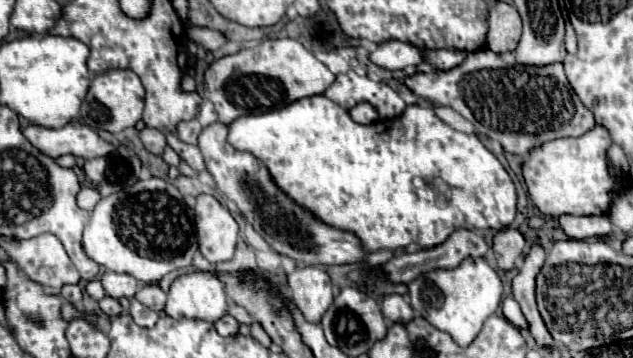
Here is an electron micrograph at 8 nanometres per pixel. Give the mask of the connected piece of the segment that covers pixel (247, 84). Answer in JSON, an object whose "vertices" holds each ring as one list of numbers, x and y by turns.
{"vertices":[[294,39,260,41,256,47,240,49,234,55,214,61,204,75,208,99,214,103,218,119,224,125,230,125,242,115,280,109,302,97,320,95,334,83,334,79,336,77,328,71,328,67]]}

